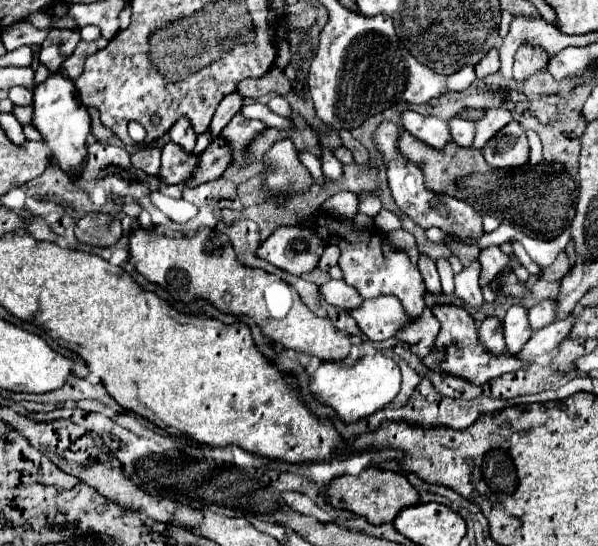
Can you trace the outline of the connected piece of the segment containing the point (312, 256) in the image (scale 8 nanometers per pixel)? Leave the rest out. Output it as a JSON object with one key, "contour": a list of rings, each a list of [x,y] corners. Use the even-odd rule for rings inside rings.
{"contour":[[[296,225],[296,227],[278,227],[260,247],[258,257],[266,259],[278,269],[284,269],[292,275],[302,275],[312,271],[318,265],[318,259],[324,251],[324,241],[316,231]]]}

